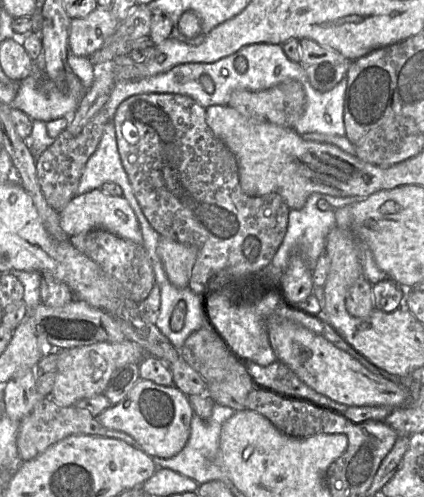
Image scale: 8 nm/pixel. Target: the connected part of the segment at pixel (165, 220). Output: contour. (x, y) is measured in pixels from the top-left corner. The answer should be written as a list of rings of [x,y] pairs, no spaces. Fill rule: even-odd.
[[[142,93],[125,99],[117,108],[112,119],[115,124],[116,140],[124,170],[127,173],[135,198],[152,228],[160,237],[168,238],[180,244],[195,247],[197,257],[191,271],[188,287],[204,301],[217,292],[230,292],[252,277],[258,276],[268,268],[281,246],[287,232],[290,208],[284,199],[276,194],[259,197],[247,196],[239,183],[238,164],[235,155],[216,137],[206,123],[206,108],[186,95],[171,93]]]

